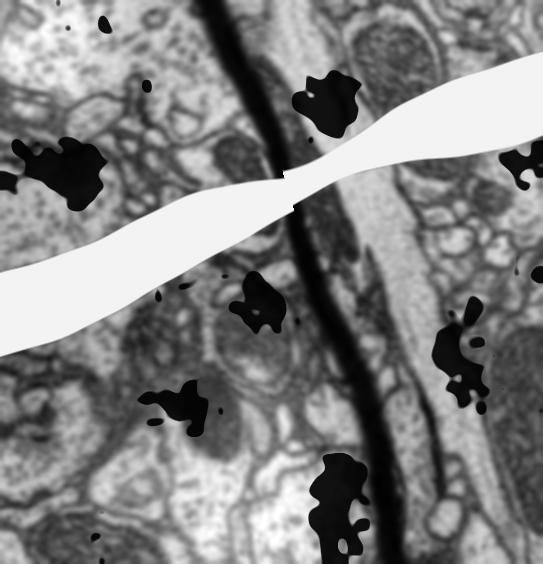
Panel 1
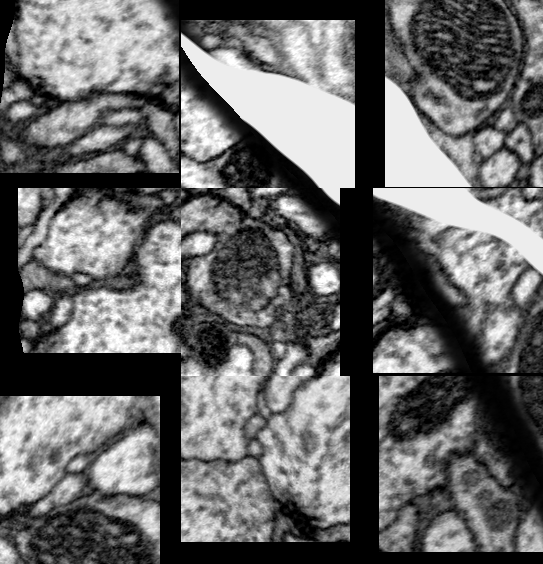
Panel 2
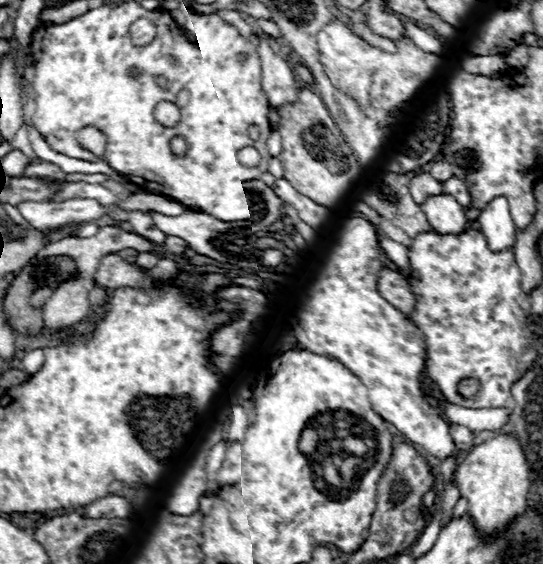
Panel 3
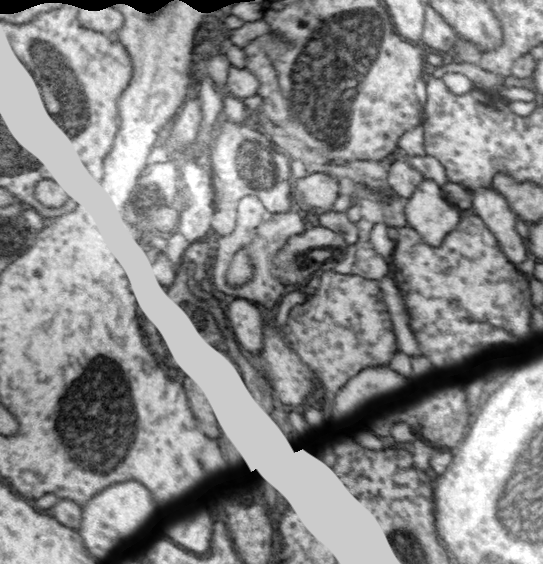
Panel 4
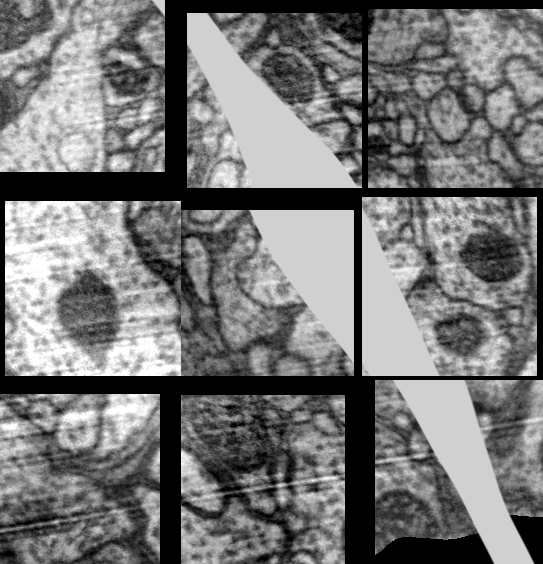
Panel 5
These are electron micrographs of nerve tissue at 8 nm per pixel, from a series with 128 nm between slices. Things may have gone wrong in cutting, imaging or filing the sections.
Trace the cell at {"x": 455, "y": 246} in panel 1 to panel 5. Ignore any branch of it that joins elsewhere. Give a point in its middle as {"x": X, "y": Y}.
{"x": 448, "y": 117}

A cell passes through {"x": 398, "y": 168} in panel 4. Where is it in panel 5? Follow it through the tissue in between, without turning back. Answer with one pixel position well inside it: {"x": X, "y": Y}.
{"x": 426, "y": 85}

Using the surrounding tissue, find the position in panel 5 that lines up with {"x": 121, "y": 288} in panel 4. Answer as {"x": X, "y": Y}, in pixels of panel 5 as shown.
{"x": 99, "y": 166}

